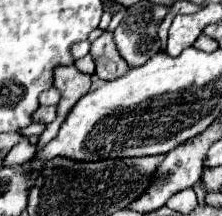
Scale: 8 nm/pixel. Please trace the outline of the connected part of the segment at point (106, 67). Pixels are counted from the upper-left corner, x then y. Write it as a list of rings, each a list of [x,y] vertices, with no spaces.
[[[104,30],[104,34],[92,42],[90,56],[96,60],[96,74],[102,80],[114,80],[128,72],[128,64],[114,46],[114,34],[108,30]]]

